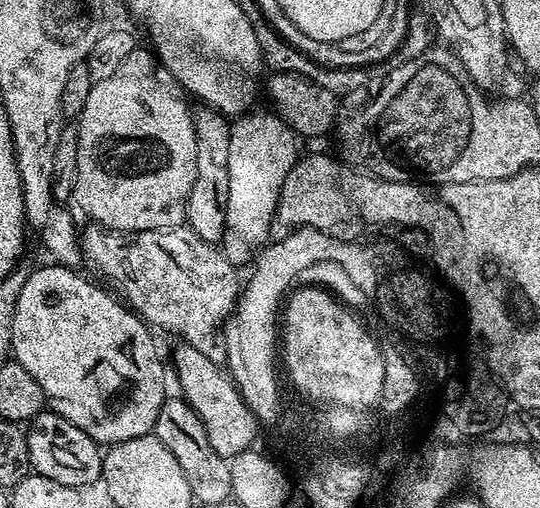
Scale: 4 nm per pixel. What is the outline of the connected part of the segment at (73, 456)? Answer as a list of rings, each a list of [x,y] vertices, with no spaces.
[[[44,412],[32,418],[25,430],[29,444],[29,460],[34,473],[49,476],[49,480],[57,480],[57,484],[65,484],[76,488],[91,486],[100,481],[103,473],[104,451],[100,443],[81,432],[77,424],[69,424],[59,414]]]

